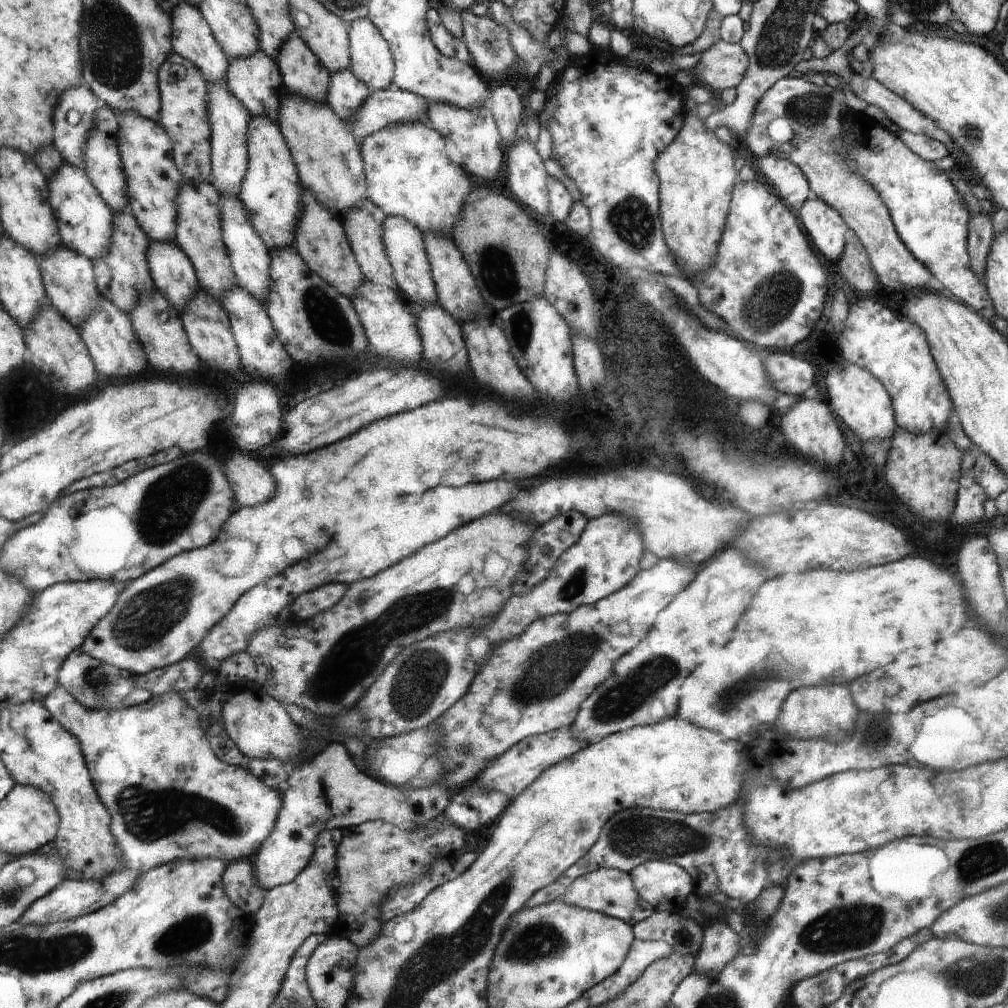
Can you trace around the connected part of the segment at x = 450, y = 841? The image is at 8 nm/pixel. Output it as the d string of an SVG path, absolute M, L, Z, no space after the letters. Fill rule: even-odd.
M443 816L410 831L384 821L366 821L361 825L351 826L341 831L343 837L337 854L337 903L340 918L334 924L333 934L349 939L359 948L368 946L381 933L383 924L380 919L381 906L390 892L422 880L429 874L436 859L446 858L449 862L453 862L452 858L464 850L466 837L469 836L469 832L452 821L446 820Z

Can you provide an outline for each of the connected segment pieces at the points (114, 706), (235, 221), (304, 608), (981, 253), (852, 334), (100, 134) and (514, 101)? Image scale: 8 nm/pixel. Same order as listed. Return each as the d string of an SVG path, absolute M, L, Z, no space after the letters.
M84 649L75 650L61 670L60 686L66 687L78 700L95 709L118 710L124 699L136 688L132 674L110 663L95 659Z
M240 194L234 197L224 195L223 198L225 199L226 244L229 246L229 253L233 259L236 284L264 303L270 294L272 282L270 248L266 246L264 239L253 225L252 219L249 218L249 212L246 210L245 203L241 201Z
M340 583L323 584L307 590L296 597L291 614L303 619L315 617L318 613L328 610L333 604L336 604L346 591L347 585Z
M982 212L974 215L969 222L969 253L972 259L972 269L983 276L986 259L995 237L991 214Z
M870 299L858 300L849 307L845 328L837 335L843 360L859 364L890 386L890 394L894 394L897 426L916 434L944 430L952 410L952 400L948 398L949 392L946 392L943 378L934 364L925 332L917 324L896 318L884 305L874 304Z
M102 104L97 112L97 122L85 148L85 169L102 196L116 211L128 208L131 198L129 178L121 153L121 142L118 132L121 130L121 116L110 105Z
M503 84L493 90L490 98L489 109L500 130L500 136L510 146L518 140L516 129L522 120L520 96L512 87Z

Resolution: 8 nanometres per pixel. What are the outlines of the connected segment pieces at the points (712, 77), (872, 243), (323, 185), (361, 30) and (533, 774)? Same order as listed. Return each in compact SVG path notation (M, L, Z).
M720 39L701 53L701 59L689 70L673 71L672 78L681 86L690 88L694 81L702 82L708 89L726 90L738 86L745 78L749 55L740 43Z
M792 75L788 77L782 77L780 80L777 80L771 87L770 90L766 91L766 94L762 95L762 98L758 101L756 105L756 111L753 114L751 128L749 129L749 134L746 138L746 144L748 144L749 148L752 150L754 154L756 154L759 158L762 158L764 155L769 155L772 150L778 150L779 155L786 156L786 158L793 162L803 173L804 176L808 179L809 187L811 188L811 195L821 198L824 202L827 202L838 214L845 219L845 222L849 225L849 227L857 234L857 237L861 239L864 243L865 249L868 251L868 255L870 257L870 262L872 263L874 270L878 273L878 278L882 279L883 286L888 286L888 288L894 288L894 290L910 290L912 288L929 288L930 285L934 284L933 275L930 270L918 260L910 252L905 243L902 242L899 234L897 233L897 229L894 226L893 219L891 218L890 210L888 210L887 206L882 202L880 195L869 185L866 180L864 180L861 175L857 173L857 171L853 170L853 163L851 162L851 166L846 164L846 150L848 150L848 146L842 142L842 134L840 134L840 110L842 110L842 106L844 106L844 93L842 92L842 86L836 88L830 88L829 85L823 85L818 88L818 85L810 84L808 81L804 81L802 76Z
M287 94L277 114L278 126L293 153L301 184L338 218L346 220L352 208L366 196L364 186L365 164L362 164L356 136L344 122L324 103L315 103L302 97Z
M361 18L350 24L354 26L349 34L349 46L354 46L354 66L349 66L349 69L366 83L370 92L387 89L396 73L396 61L389 43L369 18Z
M558 729L556 732L534 735L514 745L512 749L508 749L500 757L486 766L480 776L478 782L485 789L497 790L498 792L507 794L510 800L515 799L520 793L523 793L547 768L555 765L557 762L564 761L565 758L572 757L576 753L582 752L588 744L596 743L600 740L592 740L586 742L584 739L578 738L573 734L573 730Z

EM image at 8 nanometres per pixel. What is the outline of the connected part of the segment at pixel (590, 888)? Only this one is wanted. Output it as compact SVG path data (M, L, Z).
M601 868L583 874L569 884L568 890L561 900L589 911L610 915L612 918L629 923L631 927L636 925L638 921L644 921L654 911L653 907L642 900L641 895L637 893L632 876L618 869Z

